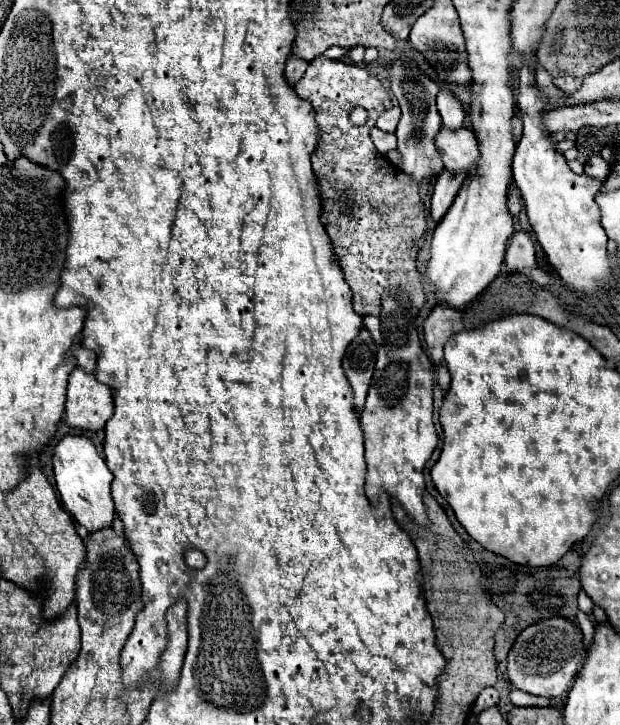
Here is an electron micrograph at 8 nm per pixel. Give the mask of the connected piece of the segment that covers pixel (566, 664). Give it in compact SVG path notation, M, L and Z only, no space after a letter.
M551 618L527 626L515 640L507 658L507 676L511 684L535 696L557 698L577 676L579 662L583 662L583 642L579 628L565 618Z

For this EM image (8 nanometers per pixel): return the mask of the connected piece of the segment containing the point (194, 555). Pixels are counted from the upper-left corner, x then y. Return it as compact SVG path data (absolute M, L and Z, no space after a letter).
M189 548L187 552L185 552L185 562L187 562L187 566L191 569L200 570L205 566L205 562L207 562L207 558L199 552L199 550L195 550L195 548Z

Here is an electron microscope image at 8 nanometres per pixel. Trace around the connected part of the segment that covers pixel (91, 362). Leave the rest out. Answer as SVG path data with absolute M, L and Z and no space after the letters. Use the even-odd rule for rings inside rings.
M79 342L71 346L71 354L77 358L77 364L81 368L85 368L87 372L95 372L95 366L97 366L97 354L93 350L87 350L83 348Z

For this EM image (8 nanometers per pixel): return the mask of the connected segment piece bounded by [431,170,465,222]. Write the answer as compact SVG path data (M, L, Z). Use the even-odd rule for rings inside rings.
M443 170L443 174L437 176L437 184L435 184L433 198L431 198L431 218L435 222L439 222L447 214L453 200L457 198L463 182L465 182L465 178L459 178L459 174L457 176L449 174L447 170Z

